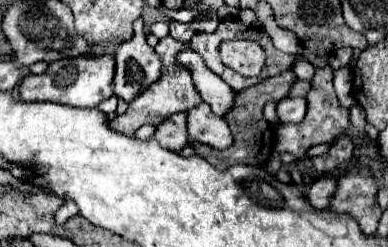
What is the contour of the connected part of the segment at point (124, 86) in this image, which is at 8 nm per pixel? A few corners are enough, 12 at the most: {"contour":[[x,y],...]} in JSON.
{"contour":[[143,25],[115,49],[115,95],[125,103],[161,77]]}

